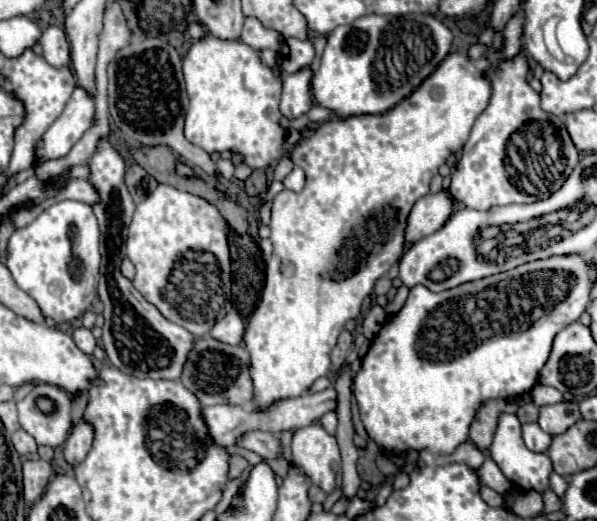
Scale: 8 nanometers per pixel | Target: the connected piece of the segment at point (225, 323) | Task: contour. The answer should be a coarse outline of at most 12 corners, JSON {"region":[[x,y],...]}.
{"region":[[228,313],[210,337],[240,345],[246,327],[238,313]]}

